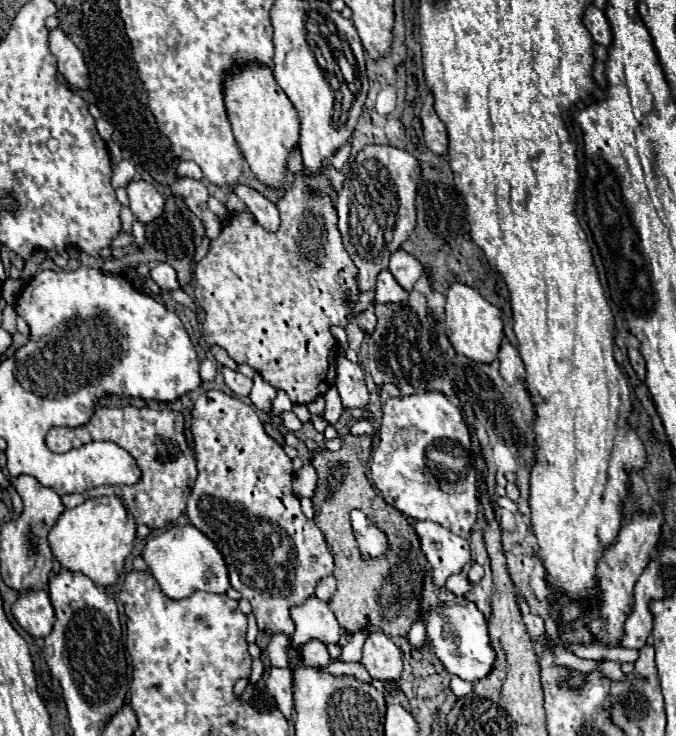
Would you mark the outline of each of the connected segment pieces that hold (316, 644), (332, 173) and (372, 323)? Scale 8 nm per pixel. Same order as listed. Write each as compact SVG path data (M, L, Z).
M308 641L302 647L300 657L302 657L302 665L304 667L316 667L316 669L328 665L328 661L330 661L330 655L326 651L326 645L320 643L320 641Z
M328 167L326 169L326 177L328 177L328 183L334 191L340 191L342 189L342 181L344 181L344 175L340 171L336 171L334 167Z
M364 311L362 315L358 315L358 325L362 327L364 333L372 333L376 327L376 315L374 311Z

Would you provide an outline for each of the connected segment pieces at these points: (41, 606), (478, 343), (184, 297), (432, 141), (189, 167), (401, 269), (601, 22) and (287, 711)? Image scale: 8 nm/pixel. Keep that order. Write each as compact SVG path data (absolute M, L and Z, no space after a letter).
M28 591L12 605L12 615L18 625L32 637L46 637L54 627L54 607L46 591Z
M454 283L446 295L446 329L448 339L456 353L466 355L476 363L492 363L498 357L498 349L502 343L502 315L500 309L486 301L478 291L464 283Z
M182 289L169 291L169 294L178 303L188 307L194 313L197 312L196 306L192 300L192 298L187 293L185 293Z
M430 93L424 99L420 121L422 121L422 127L424 127L424 141L426 141L428 149L436 155L446 155L446 151L448 151L448 133L446 133L444 123L440 121L440 117L434 111L434 97L430 97Z
M180 161L180 165L178 165L176 173L178 173L180 177L190 177L190 179L202 179L202 171L200 171L200 167L198 167L196 163L192 163L192 161Z
M402 249L400 251L396 251L396 253L392 253L392 257L390 257L390 273L394 275L394 279L400 283L400 287L404 289L404 291L412 291L412 287L414 287L414 283L422 277L422 273L424 273L424 269L422 269L422 265L412 257L412 255L408 255L408 253L404 253Z
M596 5L586 7L586 11L584 11L584 25L586 25L586 29L590 31L590 35L594 37L594 41L596 41L598 45L608 47L608 45L612 43L610 23L608 23L604 11L598 9Z
M270 667L268 677L266 677L266 687L270 695L276 699L278 709L286 719L292 717L294 711L294 701L292 701L292 671L288 667Z

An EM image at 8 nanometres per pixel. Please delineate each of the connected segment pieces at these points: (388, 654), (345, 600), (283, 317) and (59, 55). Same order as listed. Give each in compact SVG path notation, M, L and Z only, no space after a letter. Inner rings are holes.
M372 631L364 643L362 665L380 681L396 681L402 673L402 653L382 631Z
M348 433L344 435L340 451L324 449L312 457L312 465L318 473L318 487L312 497L316 511L314 523L324 533L324 539L334 555L332 575L336 579L336 595L328 607L346 633L356 633L366 625L374 625L390 637L404 637L416 621L422 577L428 567L428 559L424 557L420 541L416 541L416 533L412 533L408 519L400 511L392 509L392 505L388 505L376 489L372 489L366 473L370 453L372 441L368 435L354 437ZM354 507L362 509L368 517L372 517L372 523L388 533L388 541L392 545L388 555L378 557L376 561L364 561L360 557L348 517Z
M294 149L290 159L288 159L288 171L294 173L296 183L286 191L286 195L278 201L278 211L280 211L280 219L282 225L276 233L268 233L268 231L260 231L260 225L250 219L248 213L236 213L230 217L228 225L224 225L220 237L216 241L212 241L208 255L196 265L194 277L196 277L196 285L194 285L194 293L196 293L196 301L198 305L204 309L206 319L202 325L202 335L206 339L208 345L220 345L228 351L228 355L236 361L236 363L246 363L252 369L256 369L264 381L268 381L274 389L284 389L290 397L290 401L308 405L310 401L314 401L316 397L324 395L336 381L336 339L330 333L330 325L340 325L344 327L350 319L352 307L350 301L360 293L356 289L356 267L352 265L352 259L348 257L344 245L342 245L342 237L338 233L338 225L336 225L336 209L332 207L330 199L324 193L308 193L306 191L306 183L304 183L304 169L300 169L300 151Z
M62 29L50 31L50 49L54 57L58 59L58 71L64 75L64 79L74 89L86 89L88 87L88 67L84 63L84 57L80 49L66 37Z

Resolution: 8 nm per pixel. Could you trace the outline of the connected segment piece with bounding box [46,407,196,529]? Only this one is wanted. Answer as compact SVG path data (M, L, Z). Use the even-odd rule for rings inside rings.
M96 407L96 413L90 419L90 423L86 423L82 427L74 427L74 429L52 427L46 435L46 445L54 453L64 453L64 451L70 451L78 445L92 443L92 441L112 441L112 443L120 445L122 449L126 449L136 459L136 463L142 471L142 479L132 487L106 485L106 487L90 489L82 495L80 493L64 495L62 505L66 509L72 509L92 497L118 495L124 499L124 503L126 503L128 511L132 513L132 517L136 519L136 523L138 525L142 523L150 529L162 529L184 513L186 501L188 501L192 485L196 481L196 459L184 437L182 413L174 413L168 409L156 411L156 409L144 409L144 407L142 409L138 409L138 407L120 407L120 409ZM150 423L156 423L156 427L152 427ZM154 429L156 429L156 437L150 437L150 433L154 433Z

